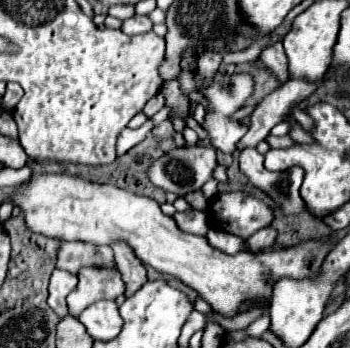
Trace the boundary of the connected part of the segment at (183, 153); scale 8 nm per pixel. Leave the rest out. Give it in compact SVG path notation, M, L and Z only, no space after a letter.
M177 147L151 163L147 177L155 187L185 195L213 177L217 155L213 147Z

